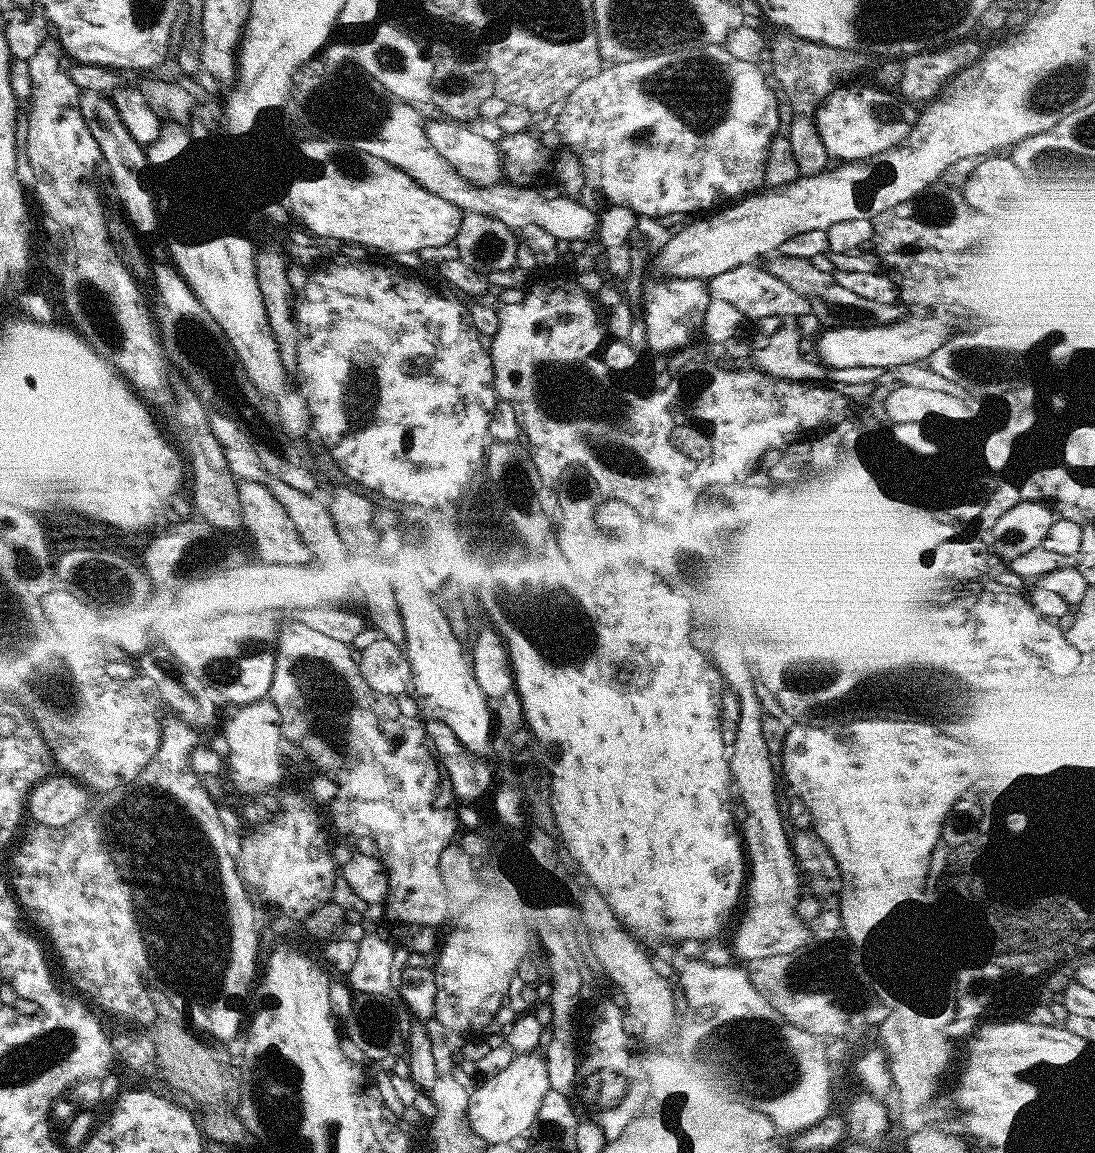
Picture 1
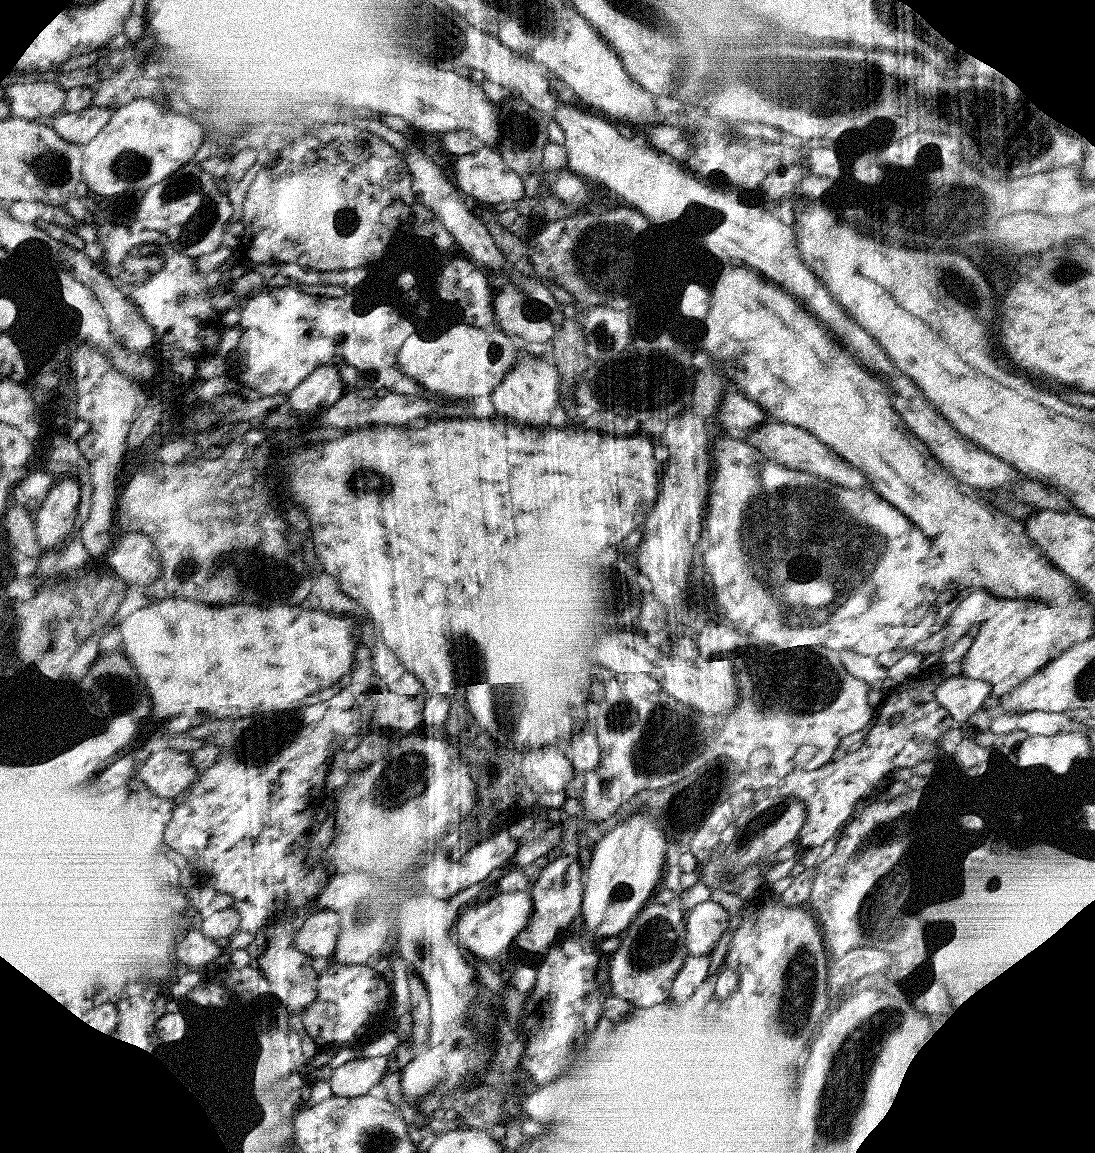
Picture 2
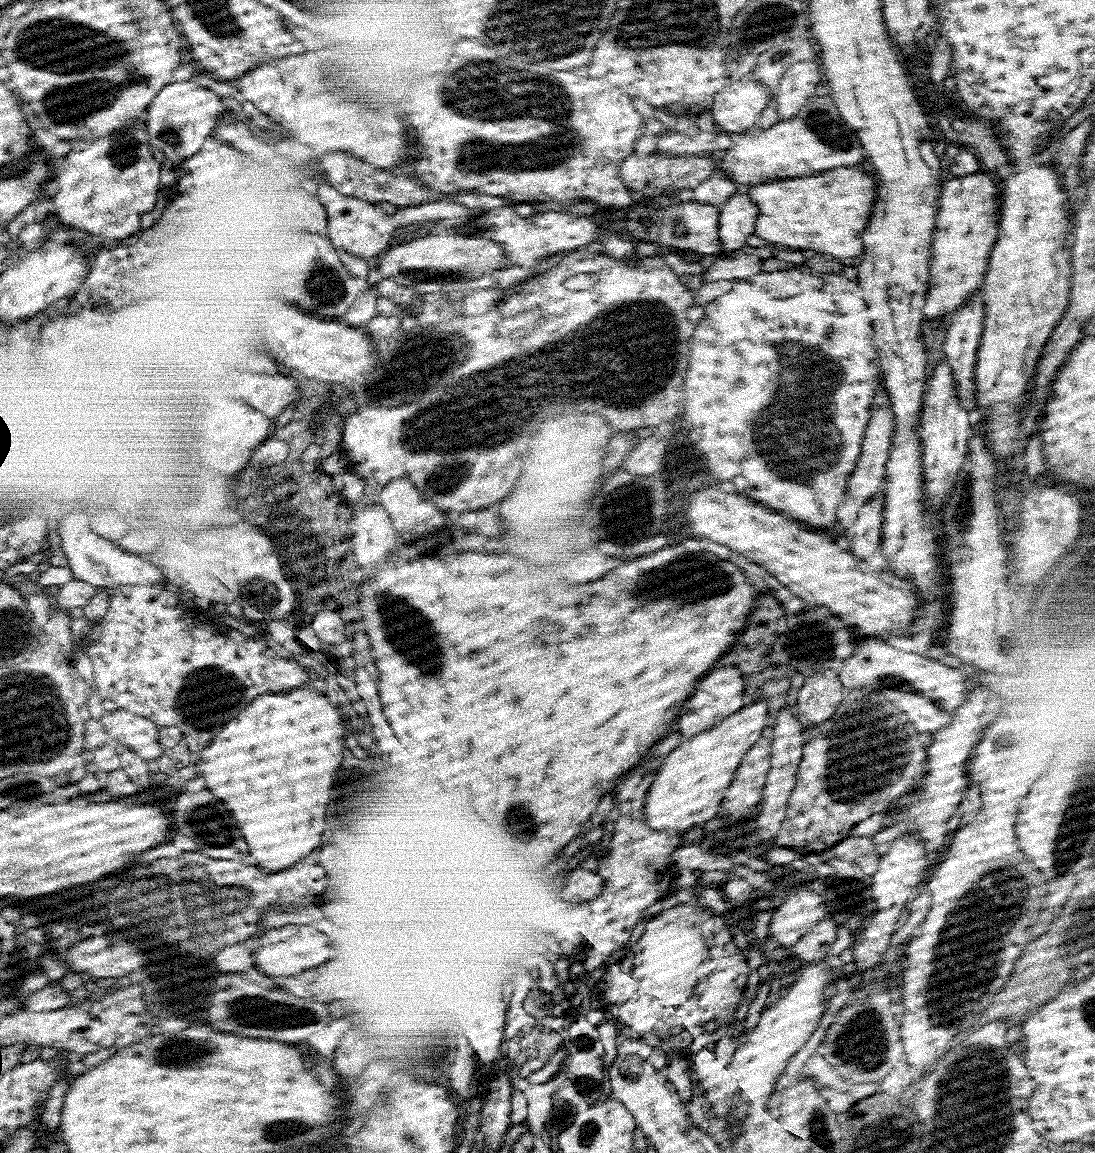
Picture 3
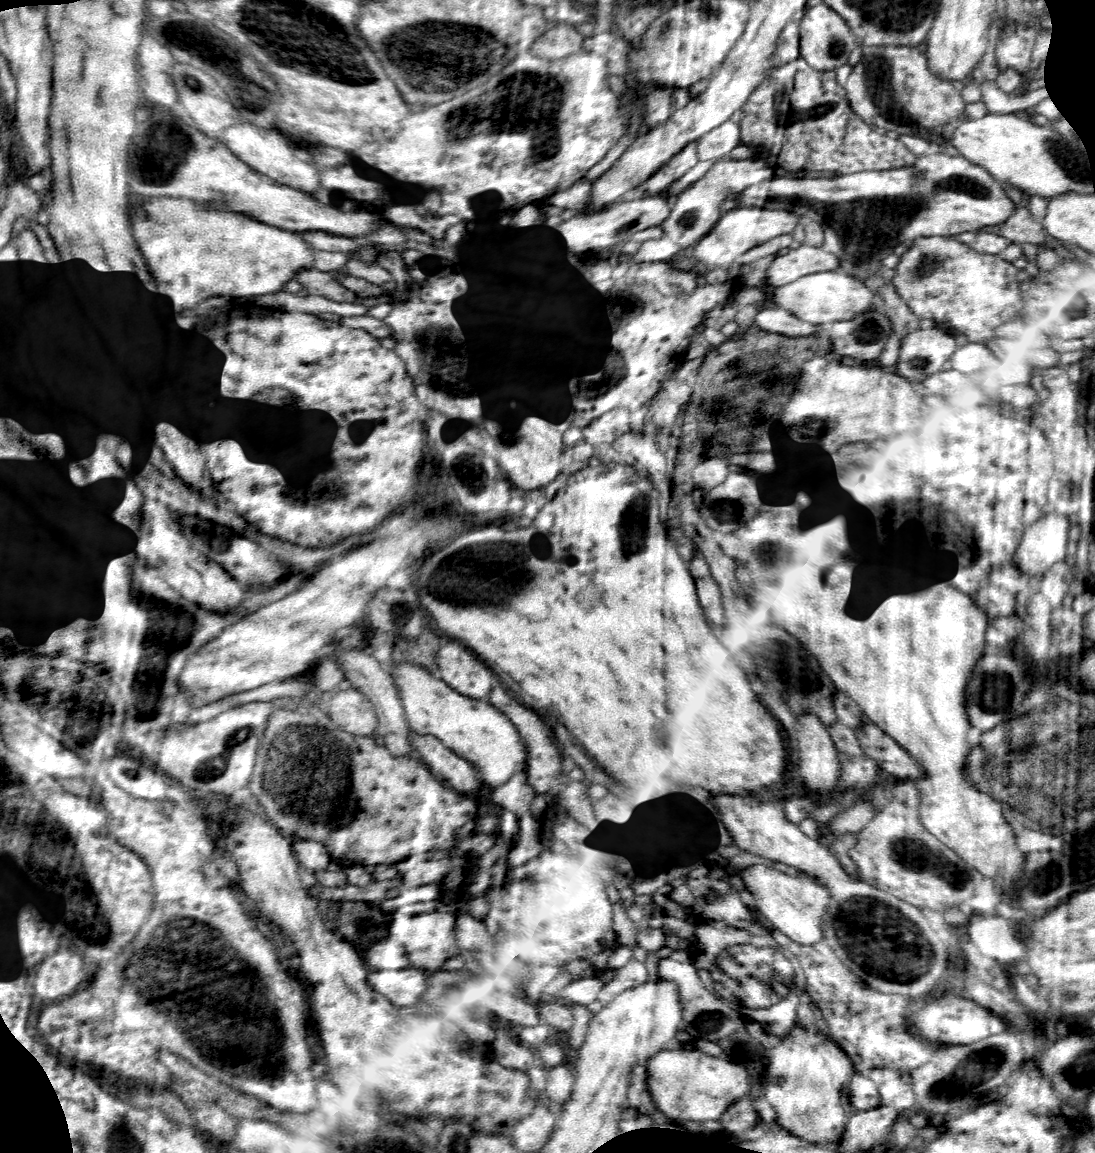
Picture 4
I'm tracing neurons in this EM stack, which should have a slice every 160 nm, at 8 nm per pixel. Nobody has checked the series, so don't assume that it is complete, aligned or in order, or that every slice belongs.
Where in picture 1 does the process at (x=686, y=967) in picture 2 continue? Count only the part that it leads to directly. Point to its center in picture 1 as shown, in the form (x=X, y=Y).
(x=849, y=234)

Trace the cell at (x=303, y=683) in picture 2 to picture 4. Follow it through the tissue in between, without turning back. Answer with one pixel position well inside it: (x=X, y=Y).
(x=892, y=646)

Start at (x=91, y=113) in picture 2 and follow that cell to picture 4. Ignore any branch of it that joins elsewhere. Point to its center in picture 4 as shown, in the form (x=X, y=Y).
(x=773, y=1152)

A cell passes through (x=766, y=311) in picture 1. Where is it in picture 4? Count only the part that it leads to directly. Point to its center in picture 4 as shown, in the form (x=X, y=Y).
(x=598, y=231)

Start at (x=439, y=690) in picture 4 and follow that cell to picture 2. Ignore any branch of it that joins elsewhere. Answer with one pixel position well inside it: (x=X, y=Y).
(x=448, y=358)

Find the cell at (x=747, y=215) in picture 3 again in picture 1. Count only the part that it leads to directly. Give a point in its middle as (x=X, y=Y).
(x=462, y=274)

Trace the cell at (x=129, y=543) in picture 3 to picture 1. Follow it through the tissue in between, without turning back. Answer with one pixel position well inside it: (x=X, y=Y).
(x=1039, y=562)

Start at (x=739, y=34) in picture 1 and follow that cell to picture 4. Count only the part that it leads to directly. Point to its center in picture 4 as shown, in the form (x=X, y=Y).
(x=562, y=42)

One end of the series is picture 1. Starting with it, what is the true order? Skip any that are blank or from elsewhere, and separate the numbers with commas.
1, 4, 3, 2

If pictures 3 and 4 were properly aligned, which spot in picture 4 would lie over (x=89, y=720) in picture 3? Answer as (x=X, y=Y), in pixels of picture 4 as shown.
(x=1066, y=531)

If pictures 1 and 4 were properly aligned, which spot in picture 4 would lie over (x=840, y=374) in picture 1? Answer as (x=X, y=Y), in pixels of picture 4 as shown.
(x=741, y=255)

